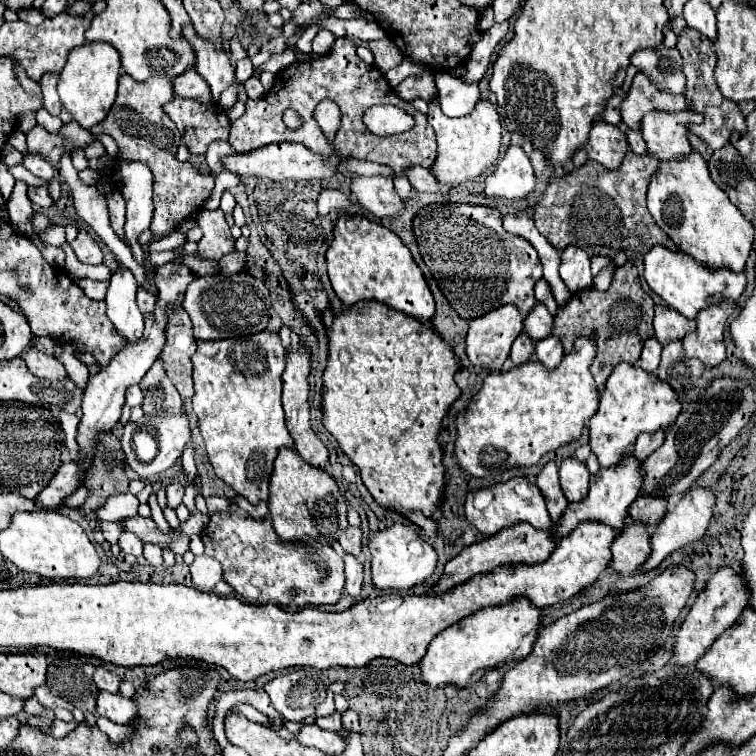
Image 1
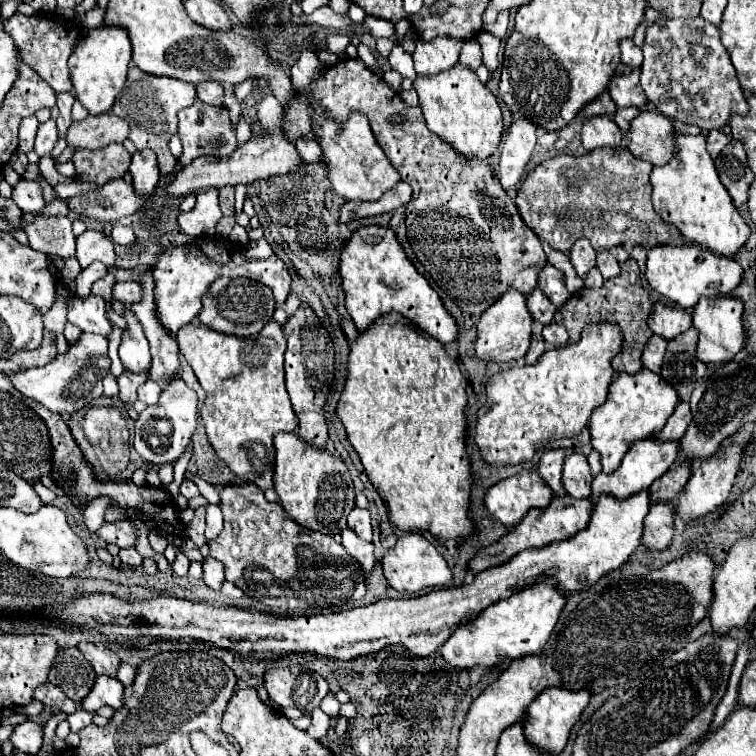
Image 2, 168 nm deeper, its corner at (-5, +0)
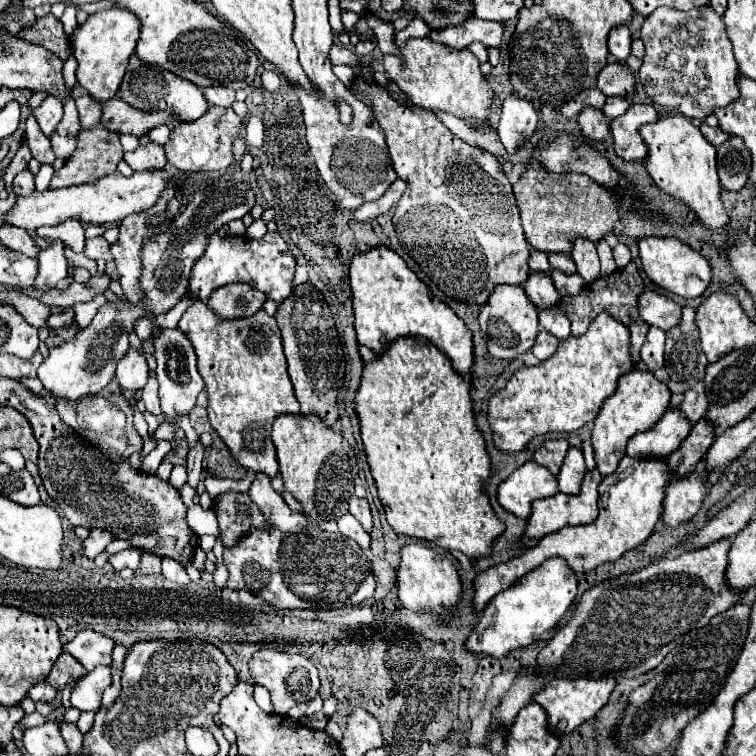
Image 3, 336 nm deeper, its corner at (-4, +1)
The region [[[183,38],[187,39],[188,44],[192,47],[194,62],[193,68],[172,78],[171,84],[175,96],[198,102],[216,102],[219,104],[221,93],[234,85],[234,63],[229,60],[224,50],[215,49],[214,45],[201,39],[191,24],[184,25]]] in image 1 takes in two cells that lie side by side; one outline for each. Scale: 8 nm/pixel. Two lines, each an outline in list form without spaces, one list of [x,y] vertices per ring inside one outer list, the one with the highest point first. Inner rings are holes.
[[[191,24],[184,25],[183,38],[192,47],[194,71],[209,85],[213,102],[219,104],[221,93],[234,85],[234,63],[229,60],[224,50],[215,49],[214,45],[201,39]]]
[[[193,68],[184,71],[171,80],[175,96],[198,102],[213,102],[209,85],[199,77]]]

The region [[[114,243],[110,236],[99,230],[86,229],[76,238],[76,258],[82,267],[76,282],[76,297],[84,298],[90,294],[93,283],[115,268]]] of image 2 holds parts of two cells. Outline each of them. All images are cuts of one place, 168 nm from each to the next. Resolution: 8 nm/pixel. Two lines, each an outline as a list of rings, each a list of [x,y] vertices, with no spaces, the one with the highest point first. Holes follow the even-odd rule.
[[[86,229],[76,238],[76,258],[82,269],[89,267],[93,262],[101,262],[113,270],[116,261],[113,244],[110,236],[102,231]]]
[[[93,262],[89,267],[82,269],[81,274],[74,280],[76,282],[76,297],[88,297],[93,283],[110,273],[112,270],[101,262]]]

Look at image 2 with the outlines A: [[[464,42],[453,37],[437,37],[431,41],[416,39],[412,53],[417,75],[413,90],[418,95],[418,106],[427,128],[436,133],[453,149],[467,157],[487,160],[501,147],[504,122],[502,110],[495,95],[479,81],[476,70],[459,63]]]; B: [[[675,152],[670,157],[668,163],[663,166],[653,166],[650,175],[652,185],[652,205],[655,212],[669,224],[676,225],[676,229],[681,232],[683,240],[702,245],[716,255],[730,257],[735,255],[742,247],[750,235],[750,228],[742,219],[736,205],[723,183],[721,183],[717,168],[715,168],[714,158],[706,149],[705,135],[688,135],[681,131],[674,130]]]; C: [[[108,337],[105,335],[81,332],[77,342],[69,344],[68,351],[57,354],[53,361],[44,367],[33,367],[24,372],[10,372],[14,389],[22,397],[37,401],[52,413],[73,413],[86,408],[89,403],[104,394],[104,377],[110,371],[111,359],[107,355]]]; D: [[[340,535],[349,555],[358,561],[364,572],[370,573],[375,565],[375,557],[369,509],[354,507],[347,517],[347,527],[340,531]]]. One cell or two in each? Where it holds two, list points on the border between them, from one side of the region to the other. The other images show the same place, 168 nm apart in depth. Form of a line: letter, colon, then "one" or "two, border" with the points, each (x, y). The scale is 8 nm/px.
A: two, border (458, 62), (443, 71), (432, 74), (417, 74)
B: one
C: one
D: two, border (347, 526), (363, 539), (370, 542)

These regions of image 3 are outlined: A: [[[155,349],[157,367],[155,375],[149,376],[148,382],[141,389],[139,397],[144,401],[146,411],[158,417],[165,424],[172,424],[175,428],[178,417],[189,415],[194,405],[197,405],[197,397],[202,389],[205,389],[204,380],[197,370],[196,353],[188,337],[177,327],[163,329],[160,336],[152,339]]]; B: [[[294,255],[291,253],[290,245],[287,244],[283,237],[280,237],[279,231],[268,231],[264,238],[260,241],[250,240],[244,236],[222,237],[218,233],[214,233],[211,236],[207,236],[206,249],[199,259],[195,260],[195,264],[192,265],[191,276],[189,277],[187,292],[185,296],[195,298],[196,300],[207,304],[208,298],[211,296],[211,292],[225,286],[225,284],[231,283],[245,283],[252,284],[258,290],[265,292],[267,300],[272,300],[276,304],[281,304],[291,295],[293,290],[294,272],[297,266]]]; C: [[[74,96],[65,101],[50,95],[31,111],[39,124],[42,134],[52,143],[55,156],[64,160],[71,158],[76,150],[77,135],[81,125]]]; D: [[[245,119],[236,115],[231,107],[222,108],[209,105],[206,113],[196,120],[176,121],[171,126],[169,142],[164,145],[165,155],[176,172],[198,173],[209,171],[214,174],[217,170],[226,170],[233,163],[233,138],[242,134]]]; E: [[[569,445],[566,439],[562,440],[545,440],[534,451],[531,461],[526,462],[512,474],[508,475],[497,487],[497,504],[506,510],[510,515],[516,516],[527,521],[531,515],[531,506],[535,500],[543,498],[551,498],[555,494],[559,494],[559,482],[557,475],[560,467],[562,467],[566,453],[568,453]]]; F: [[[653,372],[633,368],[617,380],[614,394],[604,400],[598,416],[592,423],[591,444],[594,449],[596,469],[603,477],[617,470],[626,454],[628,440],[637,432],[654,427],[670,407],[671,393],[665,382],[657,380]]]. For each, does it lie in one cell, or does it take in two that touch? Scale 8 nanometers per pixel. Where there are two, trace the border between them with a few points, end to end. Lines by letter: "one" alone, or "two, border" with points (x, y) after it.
A: two, border (155, 375), (154, 377), (158, 382), (158, 401), (162, 412), (161, 420)
B: one
C: two, border (63, 101), (61, 117), (50, 138)
D: one
E: two, border (532, 459), (546, 467), (556, 476)
F: one

